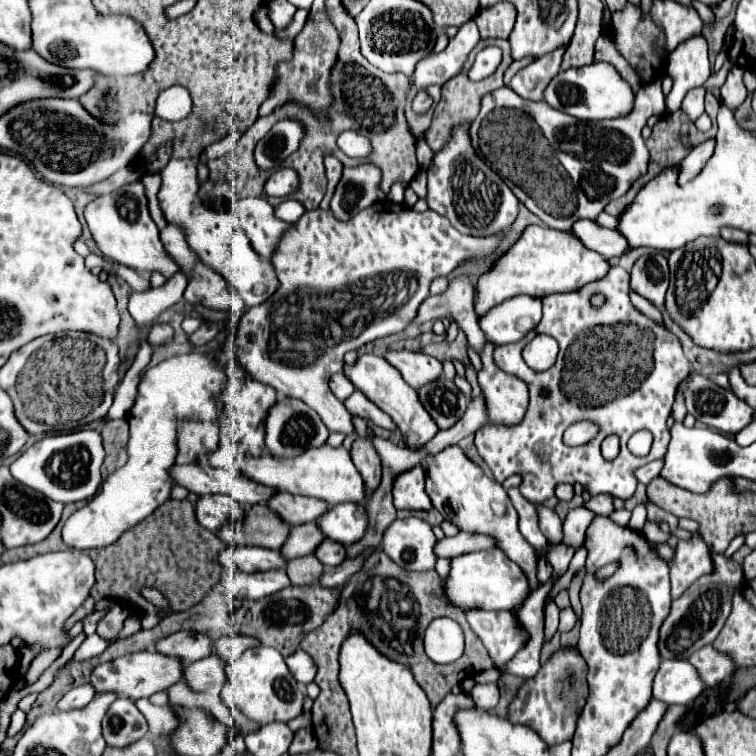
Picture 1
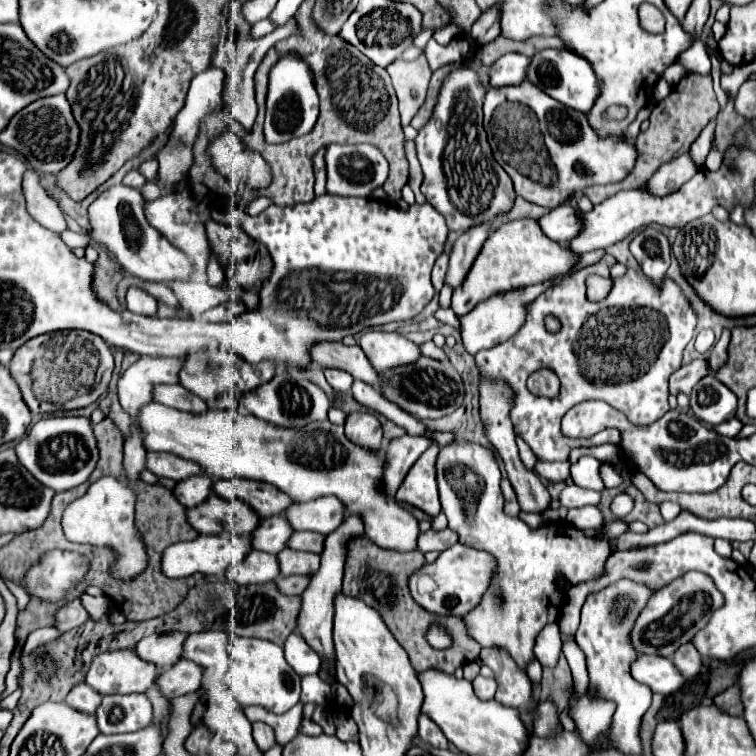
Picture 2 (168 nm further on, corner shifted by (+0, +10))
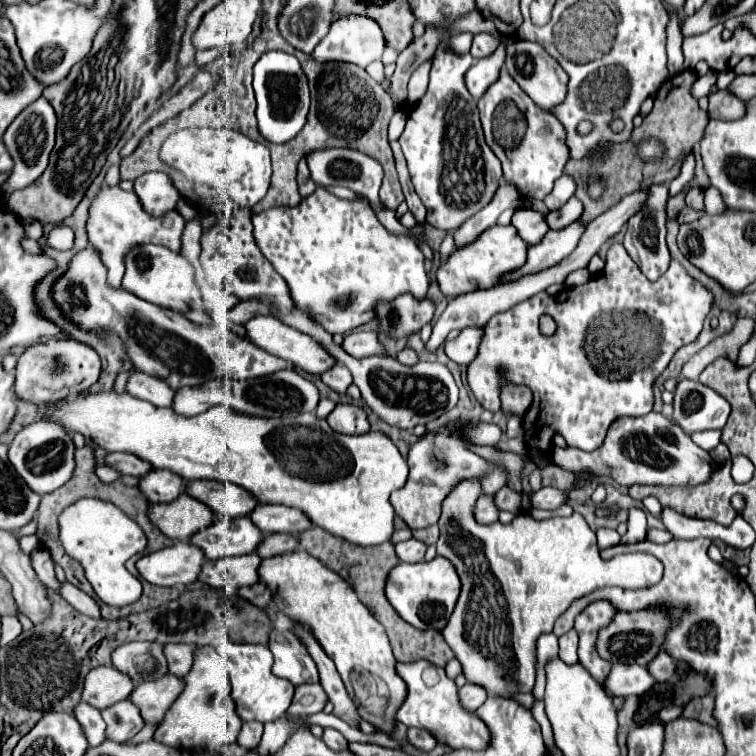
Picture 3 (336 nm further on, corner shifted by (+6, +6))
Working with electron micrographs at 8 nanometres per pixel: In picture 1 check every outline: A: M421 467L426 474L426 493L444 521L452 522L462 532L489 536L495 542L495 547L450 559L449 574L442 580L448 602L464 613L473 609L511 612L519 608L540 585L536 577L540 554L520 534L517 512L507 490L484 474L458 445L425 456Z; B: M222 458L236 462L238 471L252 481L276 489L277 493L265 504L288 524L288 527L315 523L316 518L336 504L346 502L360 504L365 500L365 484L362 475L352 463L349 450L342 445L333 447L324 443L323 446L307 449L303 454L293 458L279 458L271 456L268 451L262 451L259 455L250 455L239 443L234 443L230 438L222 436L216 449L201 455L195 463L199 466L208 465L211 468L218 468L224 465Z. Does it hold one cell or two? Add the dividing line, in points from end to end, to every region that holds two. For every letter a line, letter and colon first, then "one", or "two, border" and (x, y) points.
A: two, border (495, 547), (501, 549), (522, 570), (531, 590)
B: two, border (277, 492), (288, 491), (290, 493), (317, 497), (325, 501), (328, 507)

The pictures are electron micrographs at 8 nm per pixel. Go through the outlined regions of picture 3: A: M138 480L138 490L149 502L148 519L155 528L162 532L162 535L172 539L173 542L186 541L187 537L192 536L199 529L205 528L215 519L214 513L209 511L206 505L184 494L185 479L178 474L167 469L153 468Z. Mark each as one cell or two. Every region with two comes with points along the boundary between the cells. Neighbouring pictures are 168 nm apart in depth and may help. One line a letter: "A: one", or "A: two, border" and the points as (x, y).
A: two, border (183, 494), (170, 501), (149, 503)

